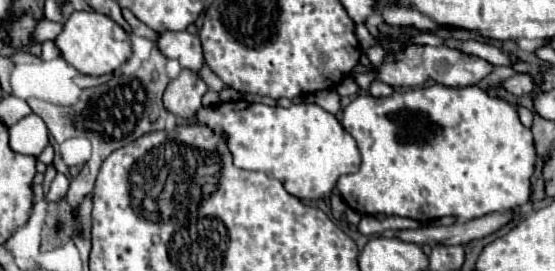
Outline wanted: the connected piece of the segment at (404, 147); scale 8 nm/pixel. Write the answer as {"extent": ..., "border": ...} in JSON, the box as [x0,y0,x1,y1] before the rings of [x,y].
{"extent":[337,84,537,224],"border":[[[433,84],[427,88],[417,88],[417,90],[395,90],[391,96],[385,98],[375,98],[369,94],[361,94],[357,96],[345,110],[343,110],[343,118],[341,118],[343,128],[347,130],[347,134],[351,134],[359,146],[361,152],[361,168],[359,172],[353,174],[345,174],[339,176],[337,180],[337,188],[345,200],[345,204],[349,208],[353,208],[355,212],[363,214],[385,214],[385,216],[405,216],[405,218],[413,218],[419,220],[421,224],[439,220],[443,216],[457,216],[463,220],[473,220],[473,218],[481,218],[489,212],[503,212],[509,208],[517,208],[529,202],[531,196],[531,176],[535,172],[535,160],[537,160],[537,152],[535,152],[535,142],[533,142],[533,134],[529,128],[525,128],[519,122],[519,116],[515,112],[515,108],[499,98],[491,98],[487,96],[479,86],[467,86],[467,88],[447,88],[441,84]]]}

